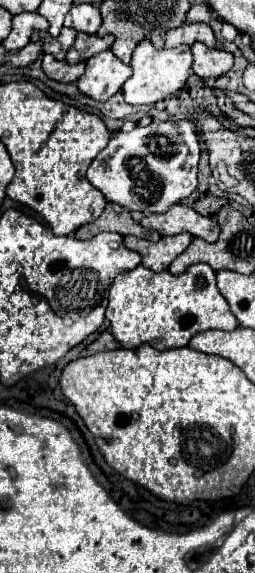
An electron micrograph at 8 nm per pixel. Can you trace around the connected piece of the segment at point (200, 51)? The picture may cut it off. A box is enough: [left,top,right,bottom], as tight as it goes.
[192,42,234,78]

